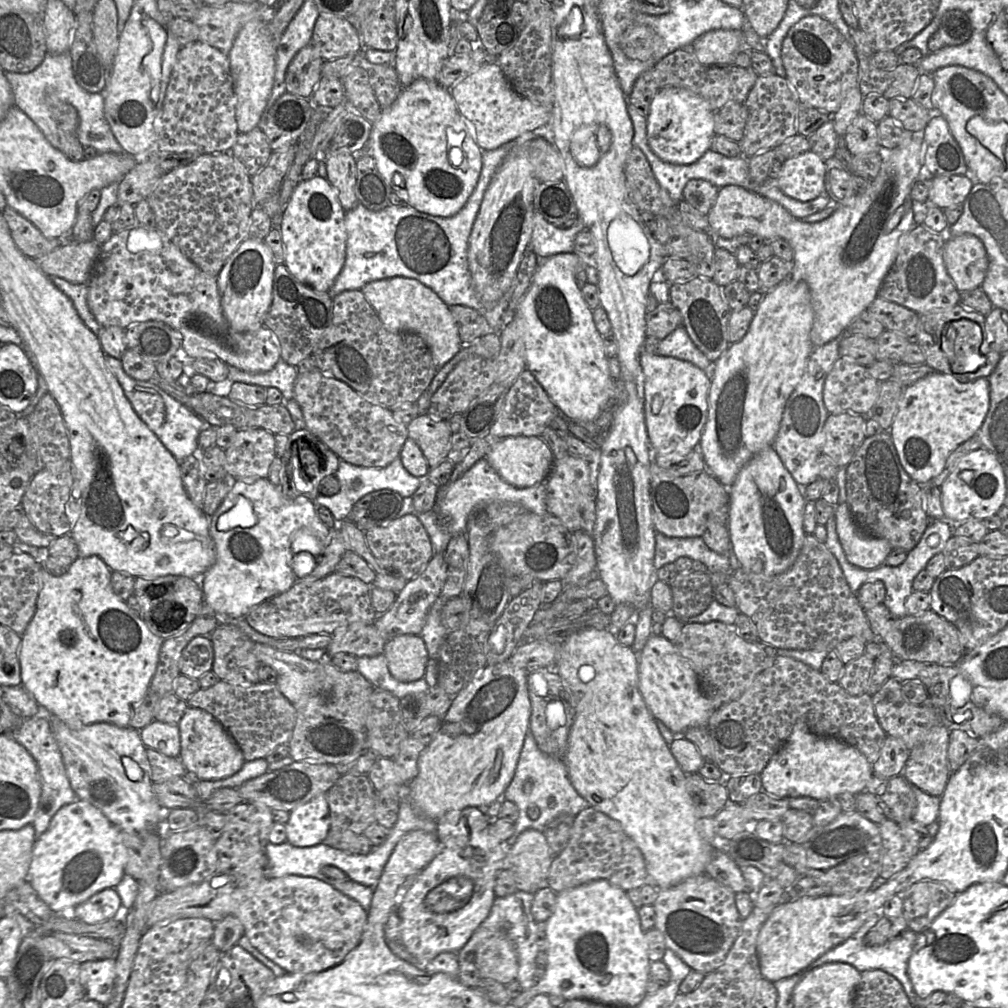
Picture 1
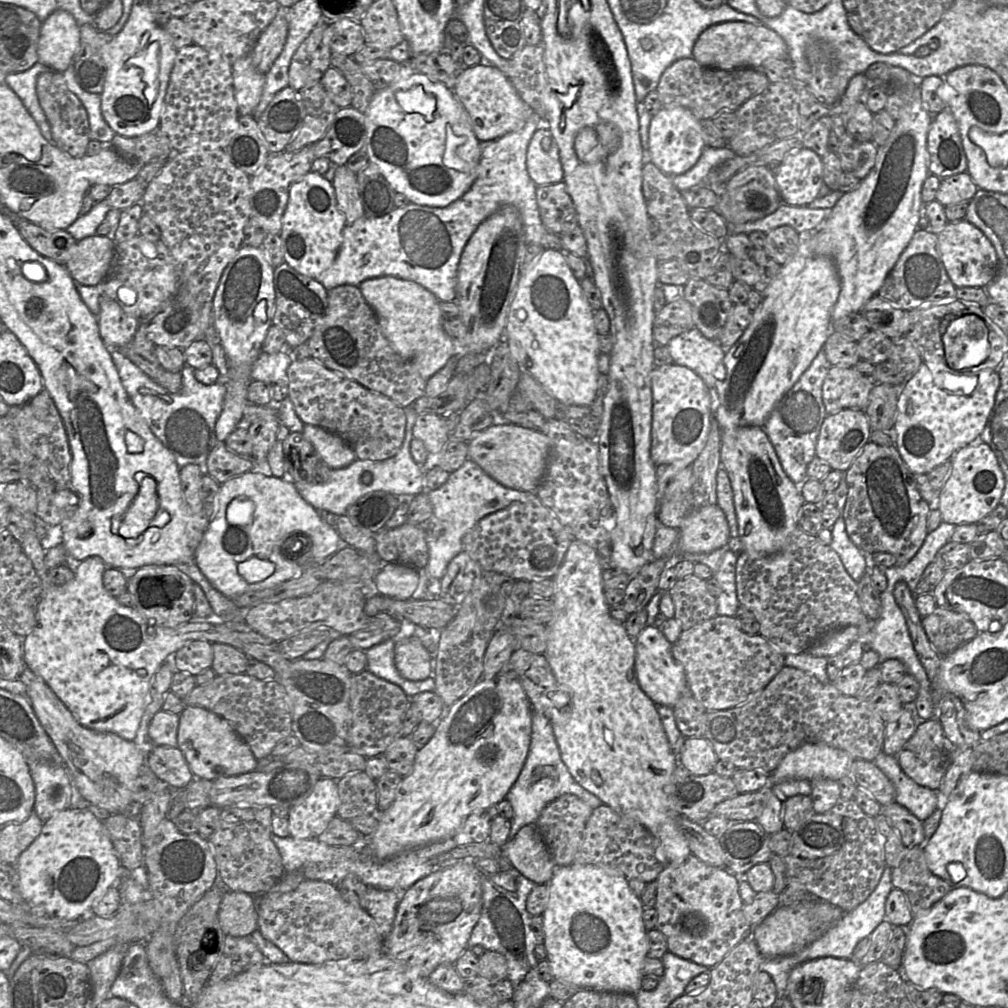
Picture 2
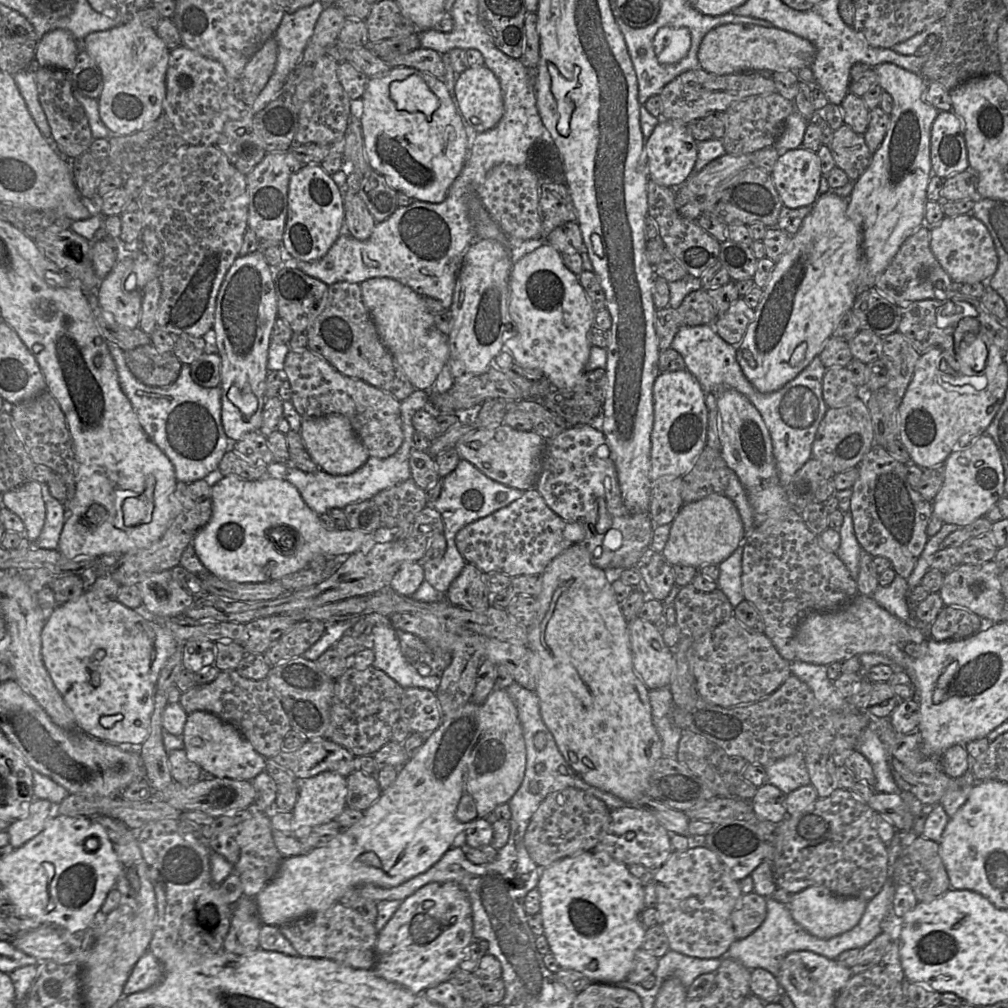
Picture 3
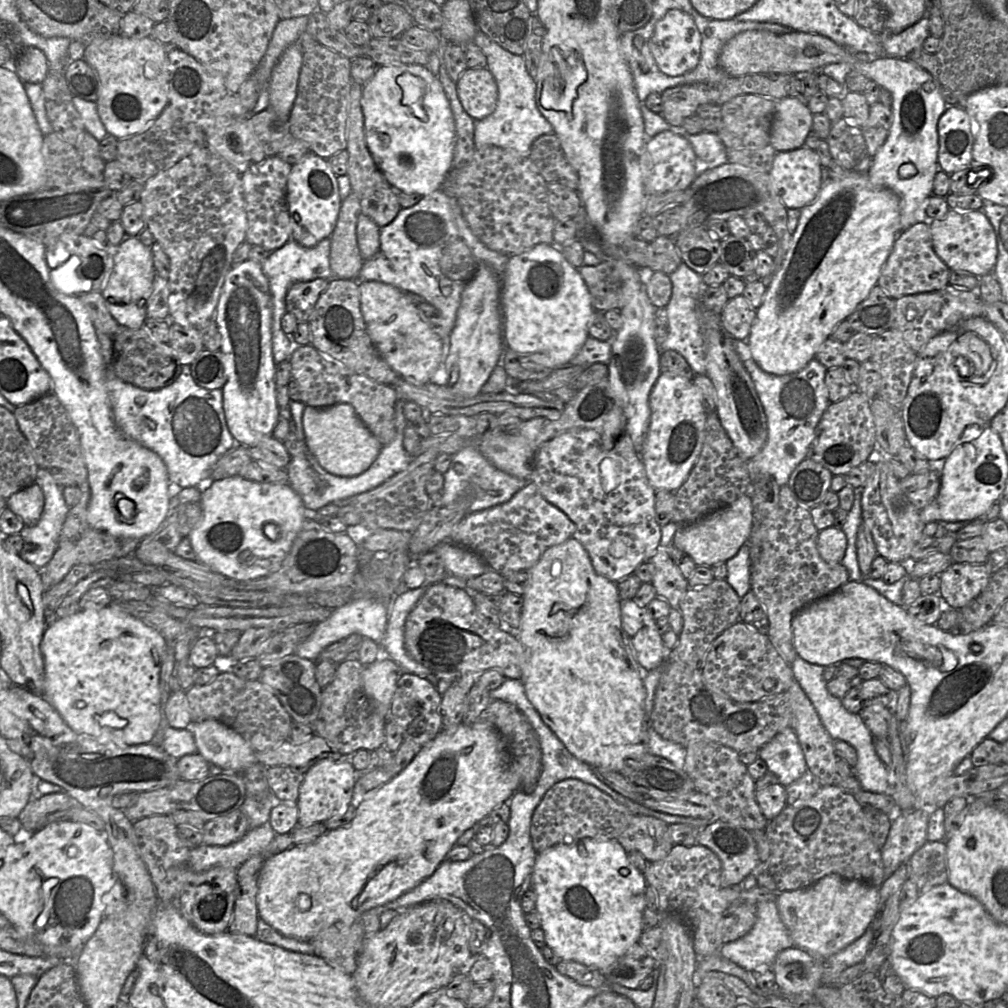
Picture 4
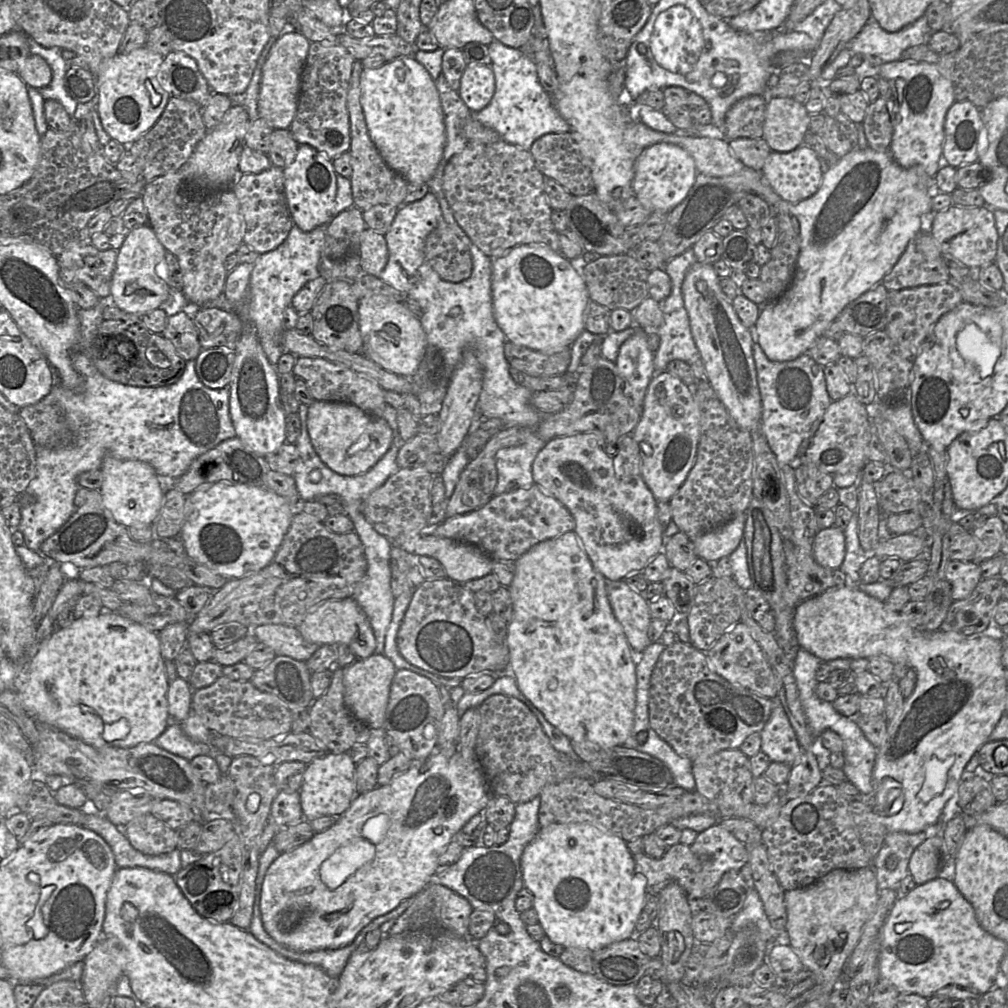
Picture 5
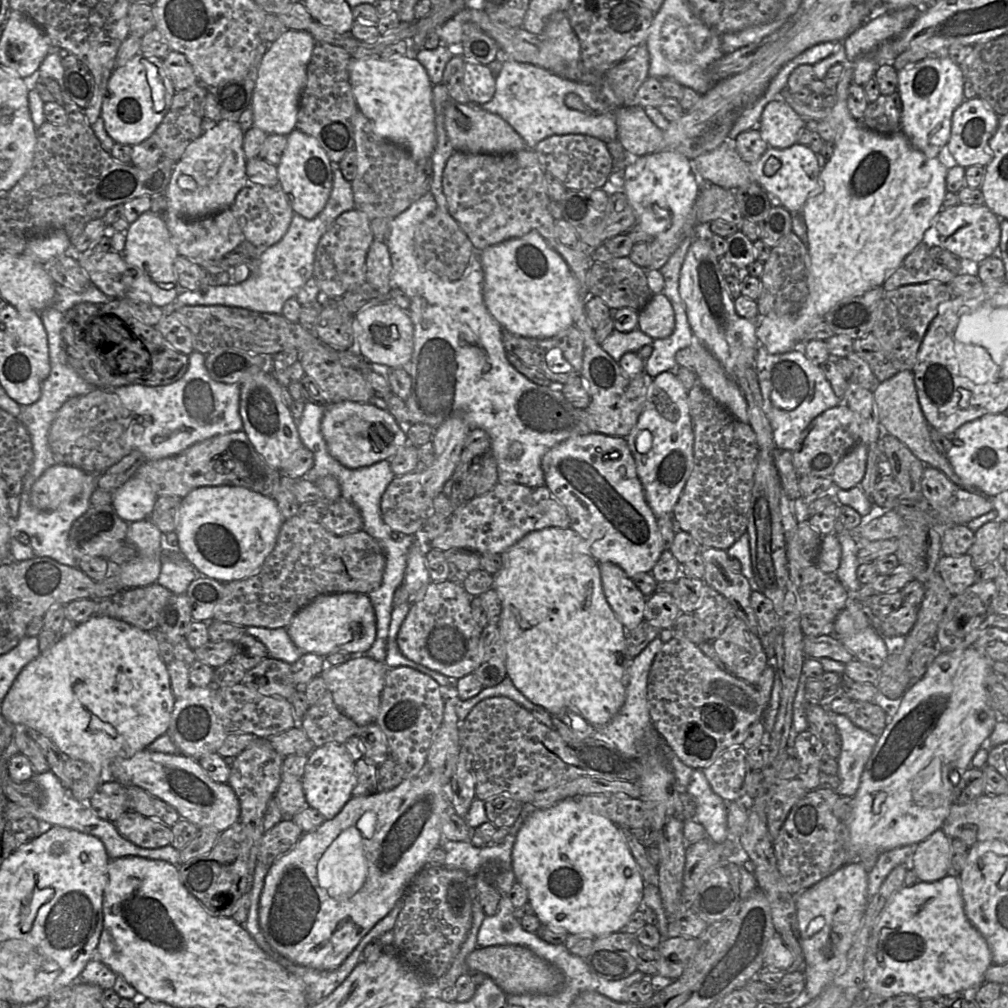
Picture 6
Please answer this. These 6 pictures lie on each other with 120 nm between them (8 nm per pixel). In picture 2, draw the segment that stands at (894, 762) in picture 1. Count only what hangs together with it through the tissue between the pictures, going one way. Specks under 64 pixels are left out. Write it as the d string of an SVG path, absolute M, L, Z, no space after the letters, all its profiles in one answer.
M904 704L898 719L885 724L882 752L896 756L912 737L919 722L913 710L913 704Z

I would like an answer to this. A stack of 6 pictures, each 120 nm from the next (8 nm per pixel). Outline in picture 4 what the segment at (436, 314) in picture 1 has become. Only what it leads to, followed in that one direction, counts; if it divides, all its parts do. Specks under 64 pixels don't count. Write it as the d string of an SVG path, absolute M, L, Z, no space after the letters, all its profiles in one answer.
M359 281L360 308L368 335L383 360L403 379L416 385L430 382L443 362L443 339L399 288L378 281Z

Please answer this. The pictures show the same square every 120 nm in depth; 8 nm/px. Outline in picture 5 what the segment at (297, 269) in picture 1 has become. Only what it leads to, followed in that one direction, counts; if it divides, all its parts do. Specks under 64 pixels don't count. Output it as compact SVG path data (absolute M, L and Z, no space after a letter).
M301 144L294 159L283 171L285 197L293 223L297 227L304 232L310 232L334 218L338 174L332 160L315 148Z

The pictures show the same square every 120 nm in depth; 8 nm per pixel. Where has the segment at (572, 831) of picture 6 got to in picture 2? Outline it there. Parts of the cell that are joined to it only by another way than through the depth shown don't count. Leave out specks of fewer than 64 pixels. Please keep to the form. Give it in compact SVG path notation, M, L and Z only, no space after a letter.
M592 864L556 867L548 884L549 897L543 913L544 945L551 974L578 988L636 994L642 989L643 966L649 951L647 930L643 922L644 905L622 876L608 874Z

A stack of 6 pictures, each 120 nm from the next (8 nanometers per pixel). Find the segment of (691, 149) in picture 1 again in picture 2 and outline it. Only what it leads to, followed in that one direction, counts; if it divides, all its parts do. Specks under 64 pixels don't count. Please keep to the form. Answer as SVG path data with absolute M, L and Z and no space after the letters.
M681 106L671 109L662 107L652 117L647 162L652 162L663 173L674 176L687 172L698 162L705 147L700 120L689 109Z

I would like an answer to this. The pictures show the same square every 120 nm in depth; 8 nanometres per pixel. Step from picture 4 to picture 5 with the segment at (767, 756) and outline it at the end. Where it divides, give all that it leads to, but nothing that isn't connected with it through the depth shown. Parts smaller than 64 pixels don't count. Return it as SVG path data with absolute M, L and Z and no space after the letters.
M776 697L769 720L760 732L761 751L772 762L783 762L793 765L802 750L788 716Z

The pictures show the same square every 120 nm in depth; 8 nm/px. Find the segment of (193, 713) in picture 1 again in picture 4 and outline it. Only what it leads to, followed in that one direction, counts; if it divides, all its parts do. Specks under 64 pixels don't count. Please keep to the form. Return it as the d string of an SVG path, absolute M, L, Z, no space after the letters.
M208 719L202 722L191 722L187 729L194 736L198 753L210 764L222 768L225 771L224 773L240 774L251 764L257 762L256 751L254 751L244 737L217 720Z

